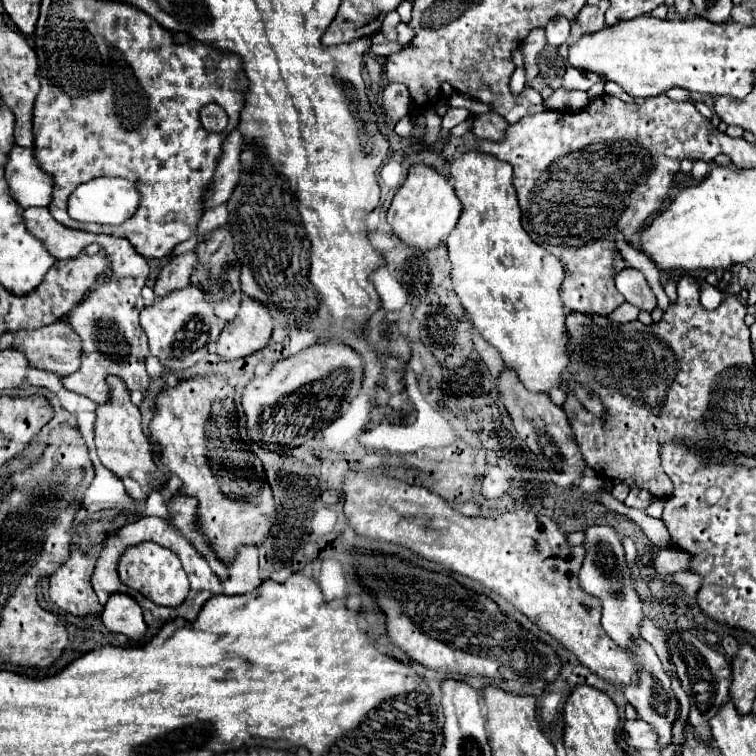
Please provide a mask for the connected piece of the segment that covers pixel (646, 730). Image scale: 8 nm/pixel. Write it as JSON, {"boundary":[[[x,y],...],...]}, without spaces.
{"boundary":[[[642,719],[626,721],[622,727],[622,735],[626,737],[626,743],[634,749],[656,749],[656,745],[658,745],[656,733]]]}

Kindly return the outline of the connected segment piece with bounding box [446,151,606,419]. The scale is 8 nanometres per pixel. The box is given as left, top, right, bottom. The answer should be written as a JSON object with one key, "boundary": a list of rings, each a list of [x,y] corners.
{"boundary":[[[470,151],[462,159],[452,161],[452,179],[454,179],[454,191],[462,201],[462,215],[456,223],[456,229],[446,239],[446,247],[452,261],[452,281],[454,291],[460,297],[462,307],[468,311],[476,331],[500,351],[504,363],[508,369],[516,371],[518,379],[528,391],[534,393],[550,393],[552,389],[562,389],[568,385],[568,389],[576,395],[580,405],[594,415],[604,419],[606,409],[600,403],[600,399],[586,391],[574,375],[566,369],[570,363],[568,355],[568,329],[564,325],[566,313],[560,299],[560,285],[564,281],[564,265],[560,259],[544,251],[540,245],[536,245],[530,235],[524,231],[520,223],[520,205],[516,199],[516,191],[512,187],[512,167],[492,155]]]}

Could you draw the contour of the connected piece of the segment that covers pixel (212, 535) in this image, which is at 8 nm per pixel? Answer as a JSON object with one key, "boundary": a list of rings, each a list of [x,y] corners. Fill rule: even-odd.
{"boundary":[[[216,375],[180,381],[178,387],[158,395],[158,409],[150,423],[152,439],[162,447],[160,459],[164,469],[184,481],[182,495],[194,495],[200,501],[200,533],[208,537],[212,549],[226,565],[234,561],[240,545],[262,543],[276,519],[272,491],[262,467],[246,451],[238,451],[238,459],[232,459],[232,437],[238,435],[234,393],[234,387]],[[232,461],[246,465],[234,465]]]}

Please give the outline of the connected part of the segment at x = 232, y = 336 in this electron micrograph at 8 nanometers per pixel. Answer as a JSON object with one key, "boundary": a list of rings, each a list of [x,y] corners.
{"boundary":[[[244,297],[236,319],[228,323],[220,333],[216,353],[226,361],[248,357],[264,349],[270,341],[270,335],[272,335],[272,317],[268,309],[262,303]]]}

